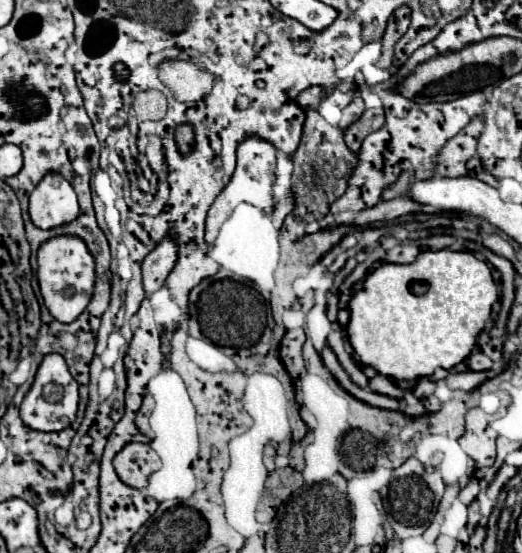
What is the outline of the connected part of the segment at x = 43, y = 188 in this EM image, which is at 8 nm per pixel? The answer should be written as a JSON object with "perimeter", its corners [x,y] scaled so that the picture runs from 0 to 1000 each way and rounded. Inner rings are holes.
{"perimeter":[[[90,311],[57,351],[56,391],[79,416],[132,405],[151,391],[144,344],[113,311]]]}

